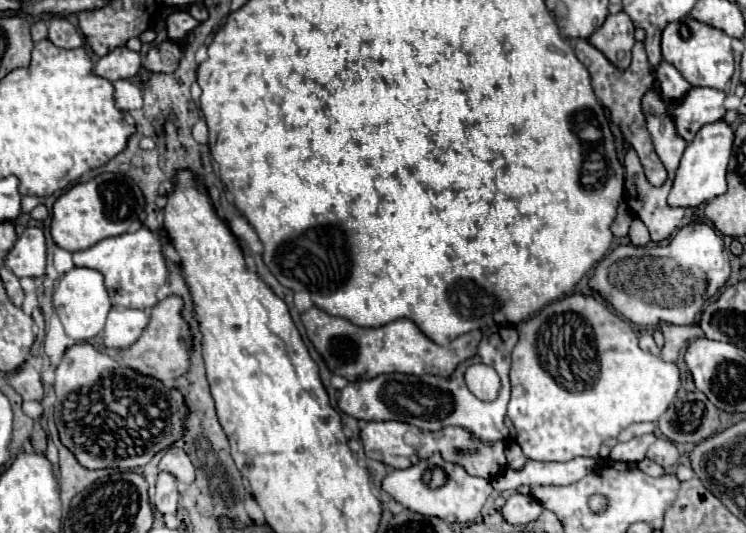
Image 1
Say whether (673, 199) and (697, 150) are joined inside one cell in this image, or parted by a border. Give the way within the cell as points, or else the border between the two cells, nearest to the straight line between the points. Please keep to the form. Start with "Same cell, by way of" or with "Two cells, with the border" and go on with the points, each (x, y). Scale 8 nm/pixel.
Same cell, by way of (695, 176)

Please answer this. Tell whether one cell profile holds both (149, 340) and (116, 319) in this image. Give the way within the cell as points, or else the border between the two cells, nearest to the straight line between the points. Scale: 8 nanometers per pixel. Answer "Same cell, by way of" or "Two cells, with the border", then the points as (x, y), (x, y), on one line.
Two cells, with the border (117, 352), (120, 349), (130, 347), (139, 339), (142, 331), (144, 331), (149, 323), (148, 311)

